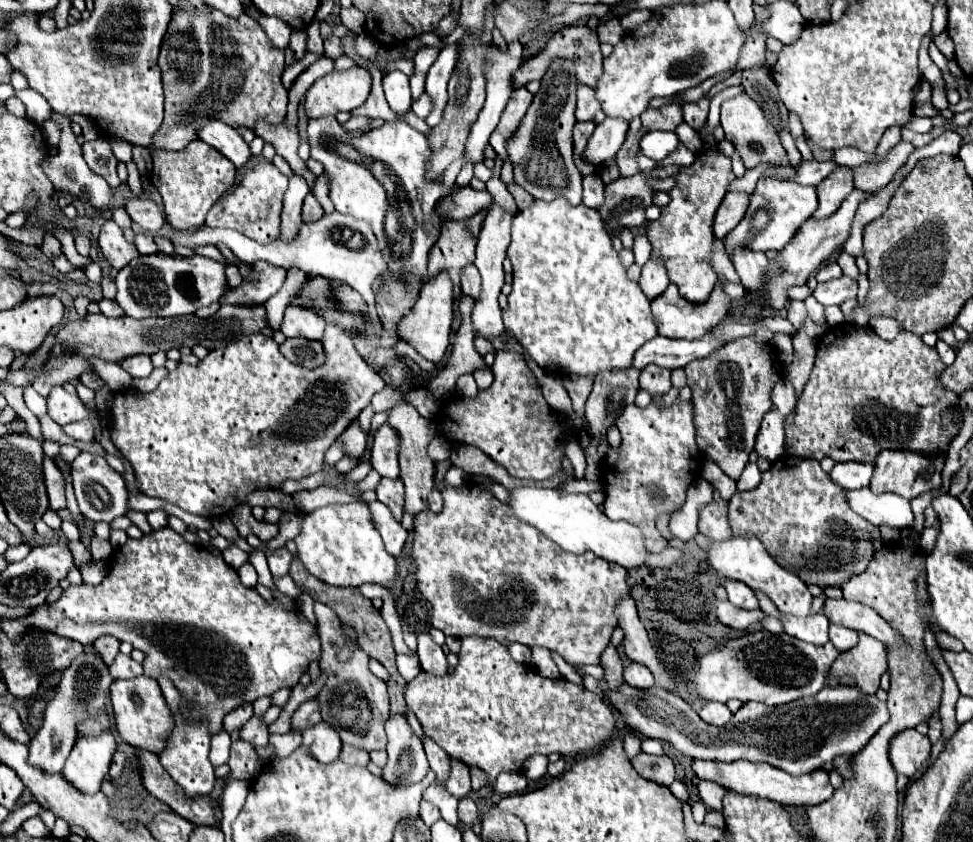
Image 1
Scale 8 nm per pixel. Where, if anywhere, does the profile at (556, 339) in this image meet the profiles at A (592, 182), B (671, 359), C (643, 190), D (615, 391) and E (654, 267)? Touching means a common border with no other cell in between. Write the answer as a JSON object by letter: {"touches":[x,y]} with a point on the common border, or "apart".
{"A":{"touches":[588,206]},"B":{"touches":[641,346]},"C":{"touches":[603,222]},"D":{"touches":[612,370]},"E":{"touches":[643,292]}}

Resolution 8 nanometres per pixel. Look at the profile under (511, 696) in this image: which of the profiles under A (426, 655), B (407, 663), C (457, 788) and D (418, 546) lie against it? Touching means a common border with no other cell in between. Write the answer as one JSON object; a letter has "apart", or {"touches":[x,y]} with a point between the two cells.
{"A":{"touches":[435,674]},"B":{"touches":[414,676]},"C":{"touches":[461,761]},"D":{"touches":[486,637]}}

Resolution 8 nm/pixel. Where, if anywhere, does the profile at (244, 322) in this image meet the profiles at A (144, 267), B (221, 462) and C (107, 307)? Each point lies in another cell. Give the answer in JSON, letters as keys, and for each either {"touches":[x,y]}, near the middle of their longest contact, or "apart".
{"A":{"touches":[158,316]},"B":{"touches":[235,340]},"C":{"touches":[112,316]}}

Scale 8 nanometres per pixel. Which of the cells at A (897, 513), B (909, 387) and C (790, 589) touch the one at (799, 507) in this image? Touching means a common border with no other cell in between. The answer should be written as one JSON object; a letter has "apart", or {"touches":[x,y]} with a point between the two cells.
{"A":{"touches":[856,512]},"B":{"touches":[802,458]},"C":{"touches":[773,557]}}

